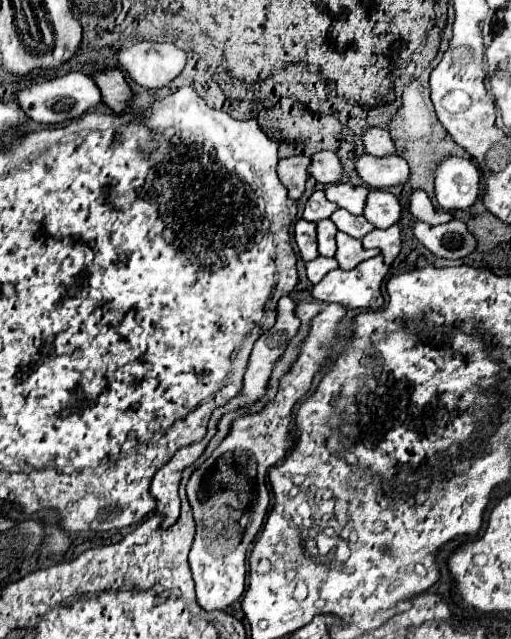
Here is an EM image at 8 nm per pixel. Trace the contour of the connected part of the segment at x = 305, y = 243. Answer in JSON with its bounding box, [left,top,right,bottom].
[294,219,318,261]

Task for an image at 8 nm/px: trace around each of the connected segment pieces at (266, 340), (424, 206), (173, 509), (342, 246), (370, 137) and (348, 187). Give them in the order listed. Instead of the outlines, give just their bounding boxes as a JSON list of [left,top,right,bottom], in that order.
[[238,297,300,403],[410,189,452,225],[152,437,210,527],[336,231,380,269],[362,127,396,155],[326,183,368,215]]

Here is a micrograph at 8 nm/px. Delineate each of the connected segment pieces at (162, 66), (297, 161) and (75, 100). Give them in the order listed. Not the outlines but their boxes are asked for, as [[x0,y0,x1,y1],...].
[[118,41,186,87],[278,155,312,199],[18,73,102,125]]

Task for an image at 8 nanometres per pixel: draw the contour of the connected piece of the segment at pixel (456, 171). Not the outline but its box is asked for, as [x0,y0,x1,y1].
[434,159,482,209]

